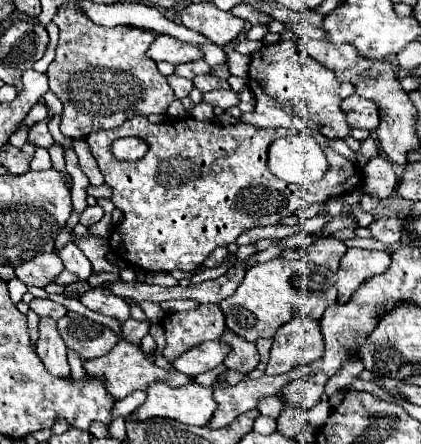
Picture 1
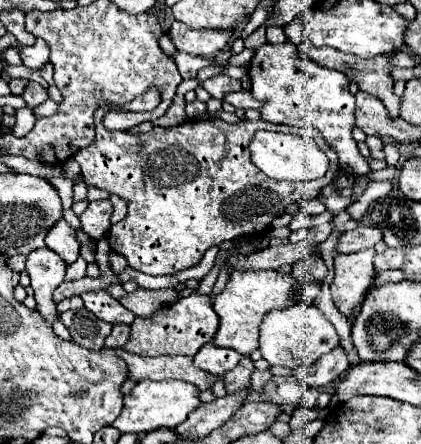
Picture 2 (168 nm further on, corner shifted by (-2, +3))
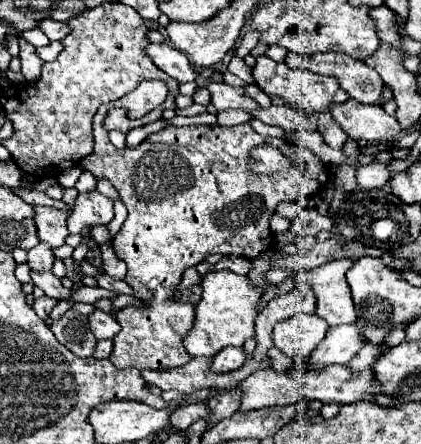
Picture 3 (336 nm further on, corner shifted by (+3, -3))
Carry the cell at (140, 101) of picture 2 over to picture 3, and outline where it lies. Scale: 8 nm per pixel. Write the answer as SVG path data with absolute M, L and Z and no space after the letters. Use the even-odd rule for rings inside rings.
M143 81L137 89L127 93L125 97L105 103L93 117L94 149L93 155L87 159L81 159L81 169L95 175L95 179L111 179L113 187L119 191L121 201L125 203L129 215L117 235L113 237L111 245L119 259L127 263L127 277L125 281L135 289L135 297L149 303L147 309L135 309L125 307L117 311L115 319L121 325L121 331L113 339L113 353L111 361L119 367L137 367L137 369L169 369L179 367L187 363L191 357L187 355L187 349L183 347L183 339L187 337L187 331L191 331L191 323L195 321L193 305L185 303L173 303L175 299L175 287L181 281L181 275L187 267L193 267L201 263L211 253L221 255L239 255L239 257L257 257L261 251L269 249L273 245L271 241L271 229L269 219L275 213L277 205L283 201L297 201L301 197L313 195L321 187L321 163L307 165L305 169L291 169L287 175L275 175L275 177L257 177L247 173L247 153L251 147L259 143L271 143L279 147L281 151L287 151L295 157L295 145L287 143L283 139L275 137L263 137L257 131L251 129L249 123L233 125L233 127L221 127L221 125L193 125L193 127L165 127L159 133L149 135L141 145L135 149L115 149L109 141L108 132L103 129L103 119L111 107L123 107L129 111L129 117L139 119L145 113L159 107L167 97L167 87L163 81Z

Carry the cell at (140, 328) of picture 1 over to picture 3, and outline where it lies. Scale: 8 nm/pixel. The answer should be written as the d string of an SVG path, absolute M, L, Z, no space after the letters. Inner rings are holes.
M101 339L101 341L97 343L97 347L95 347L93 357L95 357L95 359L107 359L107 357L111 355L111 349L113 349L113 341L111 341L111 339Z

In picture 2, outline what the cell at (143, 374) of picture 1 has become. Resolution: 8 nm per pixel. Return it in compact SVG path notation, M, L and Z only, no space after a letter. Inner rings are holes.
M116 349L120 357L126 359L128 365L128 377L130 379L180 379L196 385L200 391L210 389L216 383L216 375L202 371L194 365L192 357L186 355L164 355L164 357L142 357L132 355L128 351Z

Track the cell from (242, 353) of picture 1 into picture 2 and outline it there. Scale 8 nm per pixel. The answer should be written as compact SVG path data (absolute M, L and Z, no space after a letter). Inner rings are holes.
M242 357L238 367L234 367L232 371L228 371L224 375L224 385L226 385L226 393L238 393L244 389L250 389L250 375L254 371L254 363L250 357Z

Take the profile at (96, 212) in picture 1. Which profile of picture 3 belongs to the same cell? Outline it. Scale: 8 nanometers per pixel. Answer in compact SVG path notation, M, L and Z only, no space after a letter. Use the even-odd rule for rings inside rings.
M91 191L79 193L75 207L67 219L69 233L83 233L83 229L93 225L107 225L113 219L113 201L105 195Z

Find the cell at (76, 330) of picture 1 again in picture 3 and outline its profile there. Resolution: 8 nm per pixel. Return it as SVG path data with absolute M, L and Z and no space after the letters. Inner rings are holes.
M69 309L59 321L51 325L53 335L61 345L79 357L91 357L97 345L95 335L89 331L89 321L85 315Z

